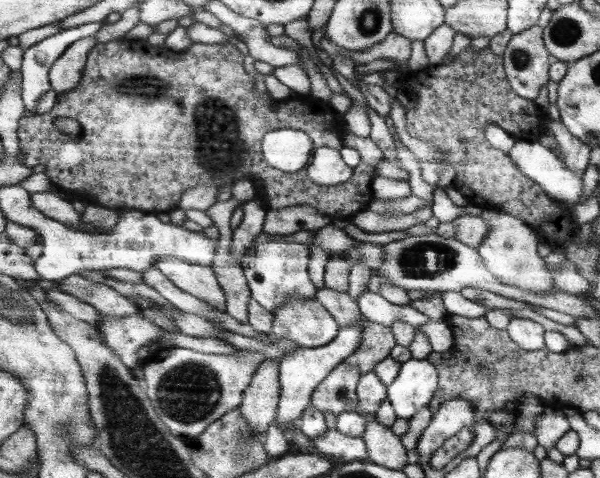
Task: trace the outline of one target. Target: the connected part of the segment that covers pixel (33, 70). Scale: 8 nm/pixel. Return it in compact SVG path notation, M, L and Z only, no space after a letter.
M102 20L62 30L60 33L35 43L23 53L20 70L23 78L21 81L21 100L23 100L25 109L35 113L39 100L49 92L48 73L53 63L75 41L83 40L83 37L95 36L97 31L106 23L106 20Z

